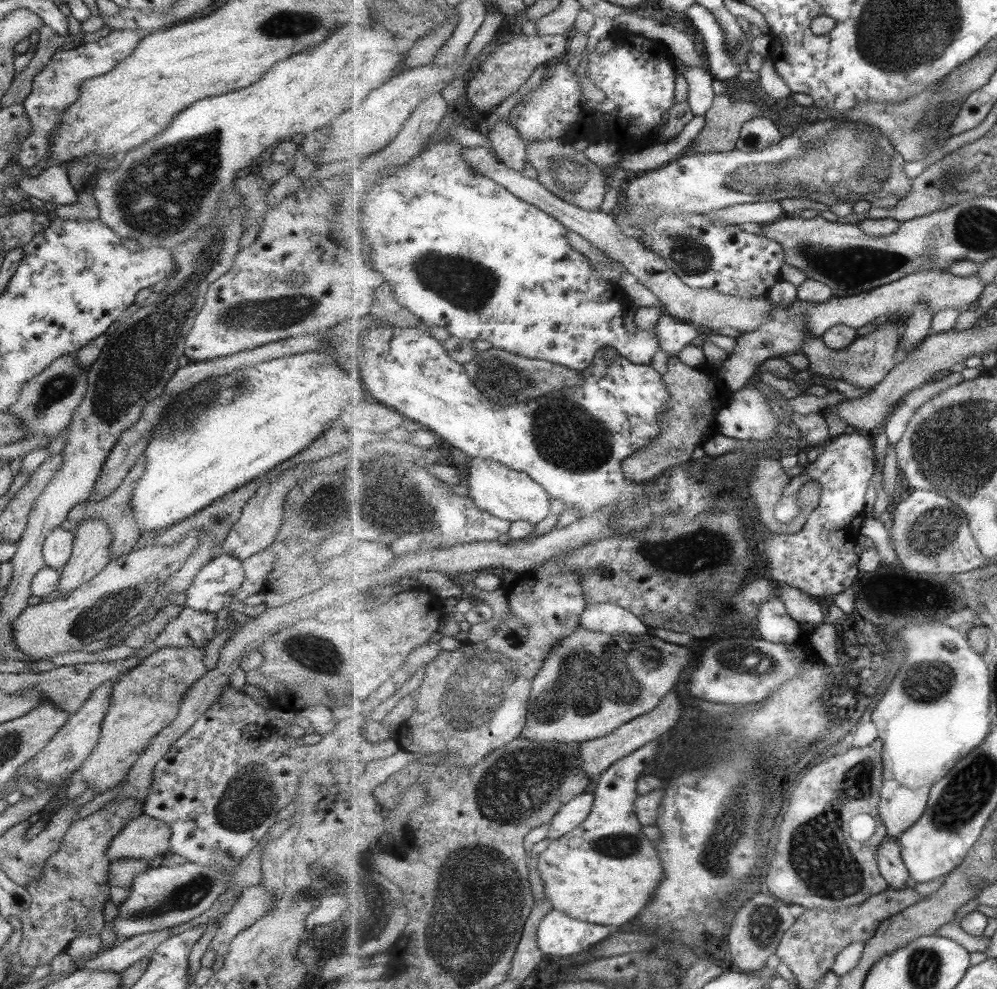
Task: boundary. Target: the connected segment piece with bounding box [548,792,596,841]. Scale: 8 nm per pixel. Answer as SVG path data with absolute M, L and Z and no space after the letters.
M586 792L564 805L551 824L548 838L552 841L559 840L585 825L586 820L593 814L594 801L596 801L595 794Z

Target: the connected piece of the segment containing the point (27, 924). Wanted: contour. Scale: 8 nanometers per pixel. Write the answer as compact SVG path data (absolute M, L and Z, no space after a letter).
M126 798L122 802L107 803L90 817L82 818L71 824L66 832L61 846L57 852L45 861L41 876L30 882L25 888L31 895L31 906L20 916L22 921L23 937L19 945L19 964L38 967L51 963L55 956L67 953L72 939L80 934L99 936L104 930L104 906L110 899L109 867L112 862L107 858L110 842L115 839L118 832L134 818L142 816L143 805L136 802L136 798Z

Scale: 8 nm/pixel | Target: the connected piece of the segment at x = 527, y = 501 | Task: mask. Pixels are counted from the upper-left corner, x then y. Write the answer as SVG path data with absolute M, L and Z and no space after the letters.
M471 457L469 481L469 496L474 498L482 510L490 511L500 518L518 522L527 520L535 525L546 520L552 514L553 498L546 488L532 476L510 469L510 466L496 459Z

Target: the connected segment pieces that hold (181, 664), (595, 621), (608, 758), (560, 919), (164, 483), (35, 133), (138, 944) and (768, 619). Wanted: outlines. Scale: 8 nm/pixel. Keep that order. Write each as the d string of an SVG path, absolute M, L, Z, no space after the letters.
M166 646L166 648L160 648L160 650L152 652L139 665L127 671L126 675L122 675L114 683L112 701L110 701L110 707L104 715L103 727L100 727L100 738L96 741L94 749L90 751L90 755L78 767L76 777L81 778L98 794L102 794L104 790L110 790L118 782L122 782L130 767L142 755L142 751L146 749L150 741L176 718L182 699L186 696L188 689L192 688L194 682L200 680L208 672L208 668L203 663L204 656L204 647Z
M612 602L596 603L582 614L582 627L605 634L647 634L648 626L632 611Z
M674 689L652 712L646 713L628 724L624 724L622 728L616 729L616 732L604 738L598 738L582 743L582 770L586 770L586 774L598 778L603 775L614 763L621 758L636 752L646 744L654 740L658 740L660 736L664 736L666 732L670 732L680 718L684 716L684 702L680 698L680 694Z
M554 909L544 918L539 940L541 950L546 955L564 957L594 948L594 944L608 939L610 932L610 926L586 922L585 919L566 914L564 910Z
M322 349L319 351L309 351L304 354L294 354L288 357L276 358L268 362L260 362L253 366L246 366L245 368L238 368L237 370L232 370L229 374L202 380L198 386L194 386L194 388L186 390L186 392L181 392L179 396L177 396L177 400L173 400L173 402L167 406L159 422L154 425L152 435L150 435L150 441L148 441L148 445L146 445L142 456L144 460L146 460L145 470L132 488L130 506L132 506L132 516L134 516L136 524L138 524L140 534L142 536L144 536L145 533L153 534L155 530L162 530L179 523L181 520L202 510L202 508L206 508L211 502L221 499L225 494L232 494L232 492L248 485L260 475L266 475L269 471L272 471L282 464L284 460L288 460L295 454L298 454L298 452L308 449L322 434L327 431L330 432L331 428L349 427L354 415L359 413L359 406L365 400L371 398L368 388L366 388L360 376L360 374L352 375L350 372L344 371L334 361L333 355L328 354L326 349Z
M112 29L108 35L99 38L97 42L88 42L69 50L59 47L50 62L36 74L32 80L30 94L24 99L25 112L30 118L31 134L22 142L22 148L16 160L22 168L32 168L40 160L50 155L49 138L56 129L60 115L66 107L74 104L80 95L80 85L86 79L110 72L118 62L130 55L140 41L140 36L132 29Z
M162 928L154 932L142 933L118 943L103 954L87 960L84 969L122 973L144 959L152 957L161 942L172 936L173 928Z
M780 596L770 598L761 607L759 637L770 642L796 644L804 639L801 623L790 614L786 602Z

